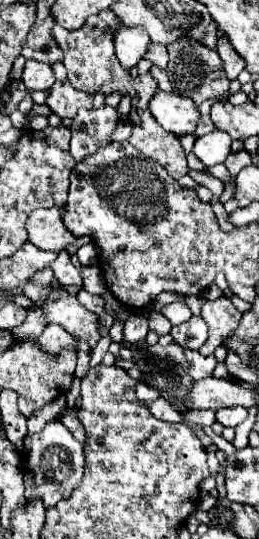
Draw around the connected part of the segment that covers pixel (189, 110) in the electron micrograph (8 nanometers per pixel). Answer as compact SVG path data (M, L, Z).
M158 91L156 97L152 97L150 101L150 113L166 131L174 133L176 137L194 133L200 119L194 101L188 101L188 97L182 97L174 91Z

